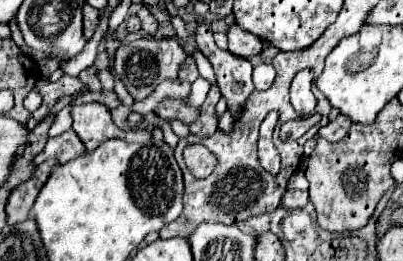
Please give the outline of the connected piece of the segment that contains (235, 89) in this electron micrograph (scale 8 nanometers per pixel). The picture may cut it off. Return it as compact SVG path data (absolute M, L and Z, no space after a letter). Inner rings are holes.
M198 21L196 25L196 43L214 67L216 85L228 103L228 111L234 119L238 119L238 113L242 113L242 105L254 91L250 61L236 57L230 51L218 49L212 37L212 29L204 21Z

